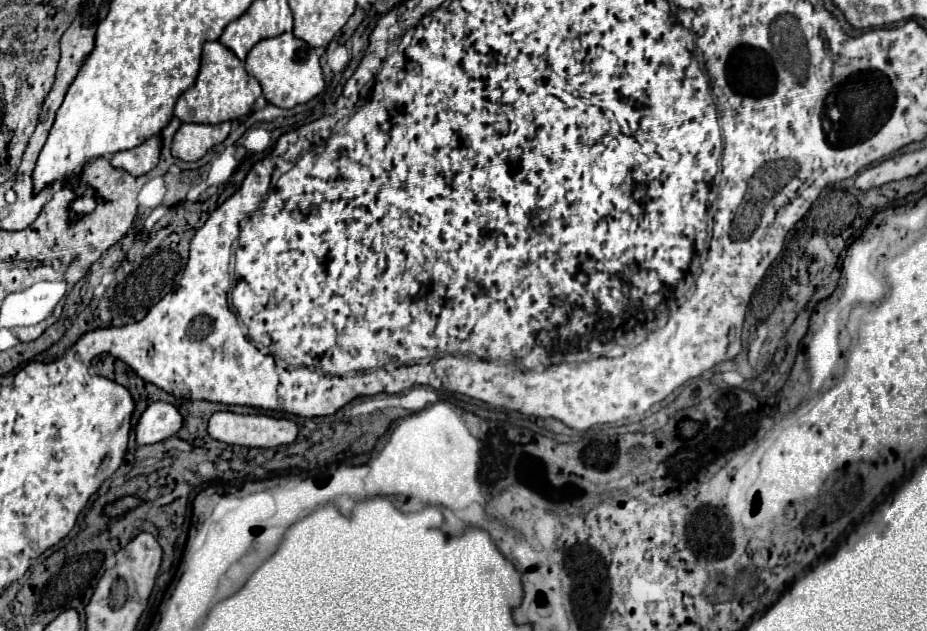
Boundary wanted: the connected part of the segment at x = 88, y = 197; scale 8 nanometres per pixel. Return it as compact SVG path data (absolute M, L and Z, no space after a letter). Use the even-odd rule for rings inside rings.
M84 186L82 194L76 194L76 198L68 204L70 208L70 220L78 222L80 218L84 218L86 214L90 214L96 208L96 190L90 186Z

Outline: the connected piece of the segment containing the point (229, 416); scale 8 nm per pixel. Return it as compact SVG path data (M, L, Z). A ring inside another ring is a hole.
M216 412L208 422L208 434L226 444L248 448L274 448L292 444L298 436L298 426L286 418L272 418L264 414L244 416L234 412Z

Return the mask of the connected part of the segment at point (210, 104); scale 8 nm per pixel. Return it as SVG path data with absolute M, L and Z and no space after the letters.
M206 42L196 84L180 96L174 108L174 116L180 122L194 124L220 124L226 120L236 120L252 110L252 104L260 94L262 88L258 80L246 72L244 61L238 60L238 56L220 42Z

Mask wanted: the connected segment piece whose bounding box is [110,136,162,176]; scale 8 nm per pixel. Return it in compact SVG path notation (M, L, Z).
M152 136L152 138L148 138L146 142L142 142L136 148L116 152L112 156L110 164L116 166L116 168L122 168L126 172L130 172L132 176L142 176L142 174L150 172L158 164L160 146L162 146L160 136Z

